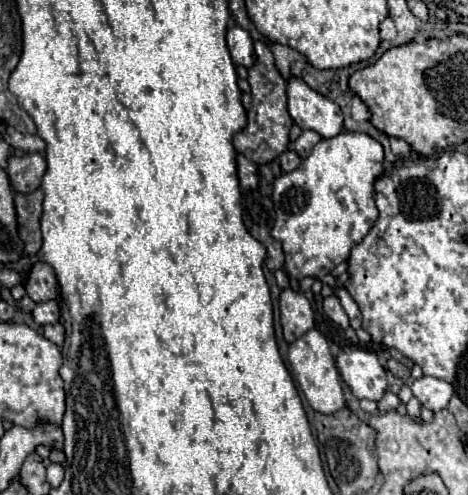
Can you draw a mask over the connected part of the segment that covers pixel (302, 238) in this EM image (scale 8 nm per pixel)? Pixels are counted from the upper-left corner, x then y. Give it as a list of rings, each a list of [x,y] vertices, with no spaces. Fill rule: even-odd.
[[[340,132],[334,138],[322,140],[314,146],[308,158],[288,174],[282,174],[274,182],[272,202],[276,208],[276,222],[272,228],[272,236],[282,244],[284,250],[284,274],[292,280],[316,278],[322,280],[332,272],[334,266],[348,260],[352,246],[356,246],[368,230],[374,226],[378,218],[378,208],[374,204],[374,180],[382,174],[384,150],[380,142],[362,134],[362,132]]]

